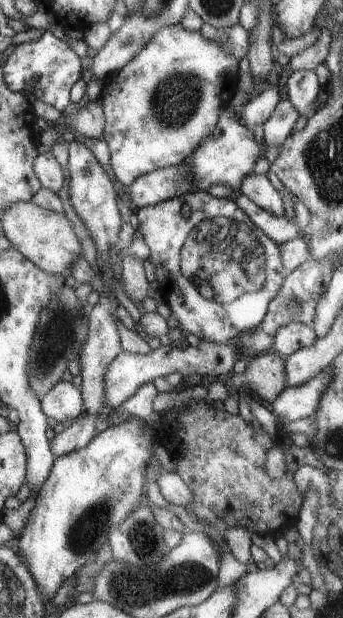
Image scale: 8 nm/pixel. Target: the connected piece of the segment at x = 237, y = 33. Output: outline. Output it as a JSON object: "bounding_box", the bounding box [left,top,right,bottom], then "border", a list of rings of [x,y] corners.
{"bounding_box":[199,23,249,59],"border":[[[238,23],[225,28],[213,28],[211,25],[203,24],[199,32],[206,39],[215,41],[229,54],[242,59],[247,55],[249,47],[249,33]]]}

